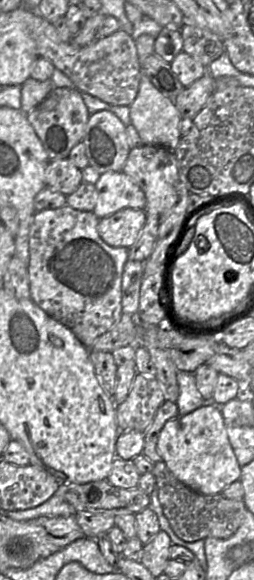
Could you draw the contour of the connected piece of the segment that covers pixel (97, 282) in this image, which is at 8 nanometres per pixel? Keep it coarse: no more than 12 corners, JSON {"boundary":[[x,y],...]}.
{"boundary":[[92,211],[35,212],[30,300],[90,348],[122,315],[128,248]]}

